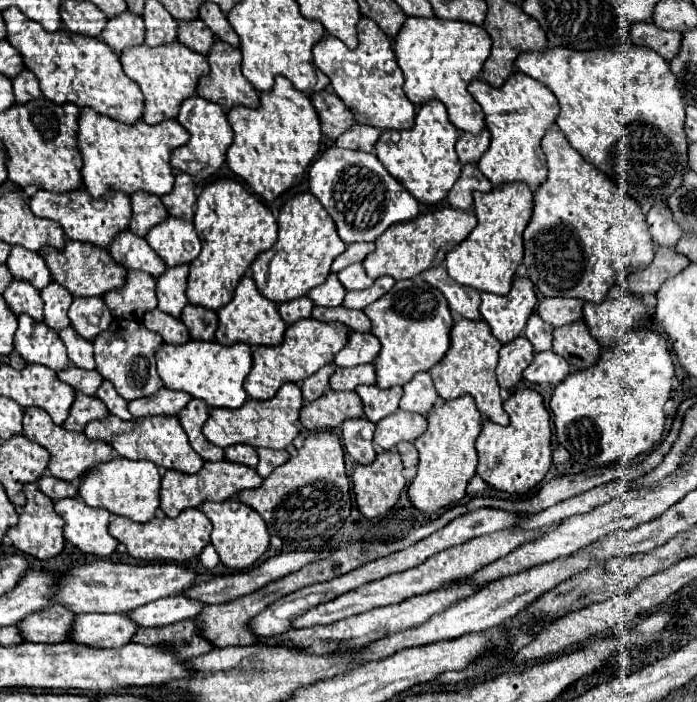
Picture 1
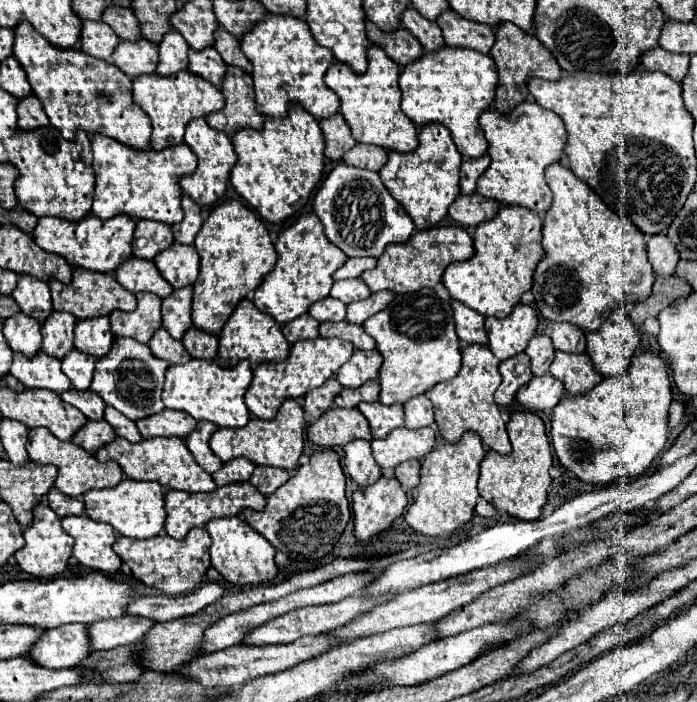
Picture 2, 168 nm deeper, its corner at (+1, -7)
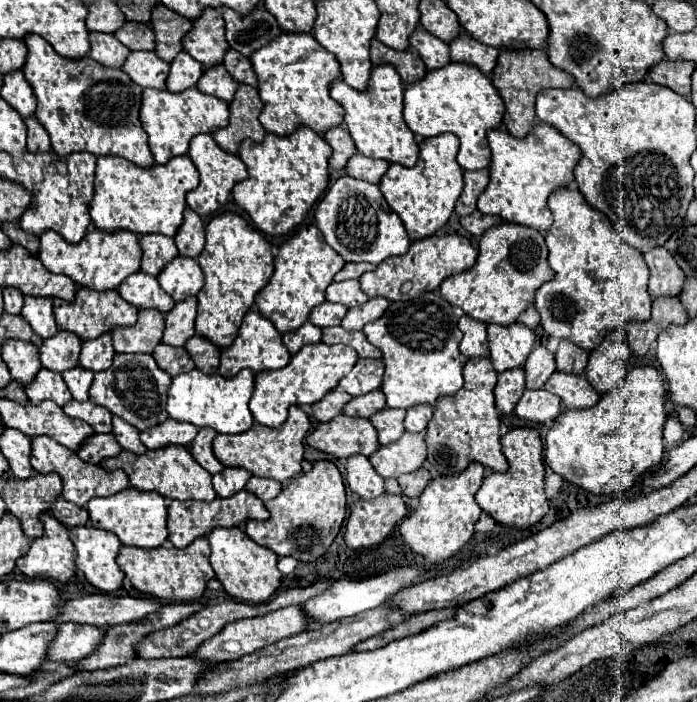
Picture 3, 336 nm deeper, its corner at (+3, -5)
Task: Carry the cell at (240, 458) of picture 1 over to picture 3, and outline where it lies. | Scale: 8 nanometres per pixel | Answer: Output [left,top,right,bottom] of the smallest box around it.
[212,468,250,498]

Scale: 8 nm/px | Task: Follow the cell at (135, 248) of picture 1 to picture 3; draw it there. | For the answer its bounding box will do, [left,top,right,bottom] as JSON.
[118,272,176,314]

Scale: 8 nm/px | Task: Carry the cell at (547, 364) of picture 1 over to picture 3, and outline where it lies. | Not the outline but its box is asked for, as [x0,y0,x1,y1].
[514,388,562,426]

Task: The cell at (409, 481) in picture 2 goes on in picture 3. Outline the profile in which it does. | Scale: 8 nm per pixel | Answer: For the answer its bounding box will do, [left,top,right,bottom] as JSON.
[398,470,432,498]

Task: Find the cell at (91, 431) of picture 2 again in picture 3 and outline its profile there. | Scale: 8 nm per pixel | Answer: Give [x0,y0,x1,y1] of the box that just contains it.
[78,434,122,464]

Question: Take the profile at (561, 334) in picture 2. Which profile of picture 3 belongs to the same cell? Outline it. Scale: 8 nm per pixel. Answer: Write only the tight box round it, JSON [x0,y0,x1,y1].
[556,342,588,374]

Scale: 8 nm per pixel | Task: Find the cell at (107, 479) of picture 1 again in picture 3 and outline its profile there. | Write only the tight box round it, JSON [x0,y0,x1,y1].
[86,488,166,548]

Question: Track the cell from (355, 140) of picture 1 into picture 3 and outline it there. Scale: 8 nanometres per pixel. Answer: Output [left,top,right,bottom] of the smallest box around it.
[346,154,390,184]

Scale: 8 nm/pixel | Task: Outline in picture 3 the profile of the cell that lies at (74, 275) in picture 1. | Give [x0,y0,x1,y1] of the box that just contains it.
[54,288,138,340]

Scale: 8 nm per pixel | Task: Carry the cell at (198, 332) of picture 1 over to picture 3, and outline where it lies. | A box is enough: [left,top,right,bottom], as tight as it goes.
[184,336,220,374]

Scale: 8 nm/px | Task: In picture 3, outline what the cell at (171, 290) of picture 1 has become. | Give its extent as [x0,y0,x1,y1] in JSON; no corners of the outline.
[162,298,196,346]

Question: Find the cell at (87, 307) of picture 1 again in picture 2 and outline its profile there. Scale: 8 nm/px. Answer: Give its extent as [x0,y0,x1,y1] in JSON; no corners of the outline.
[74,316,114,358]

